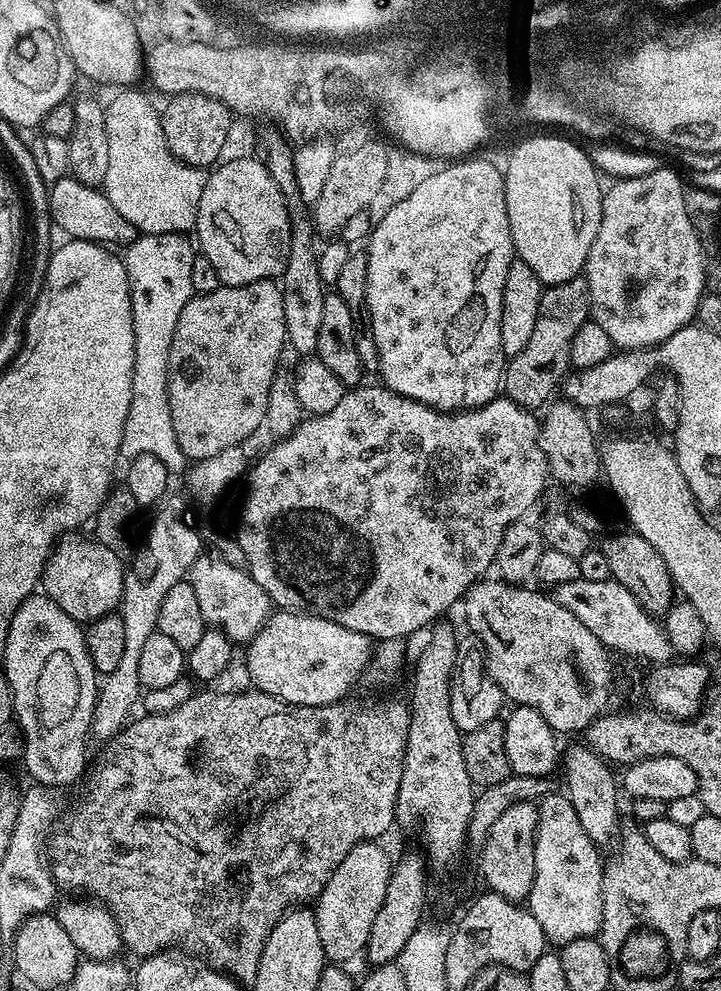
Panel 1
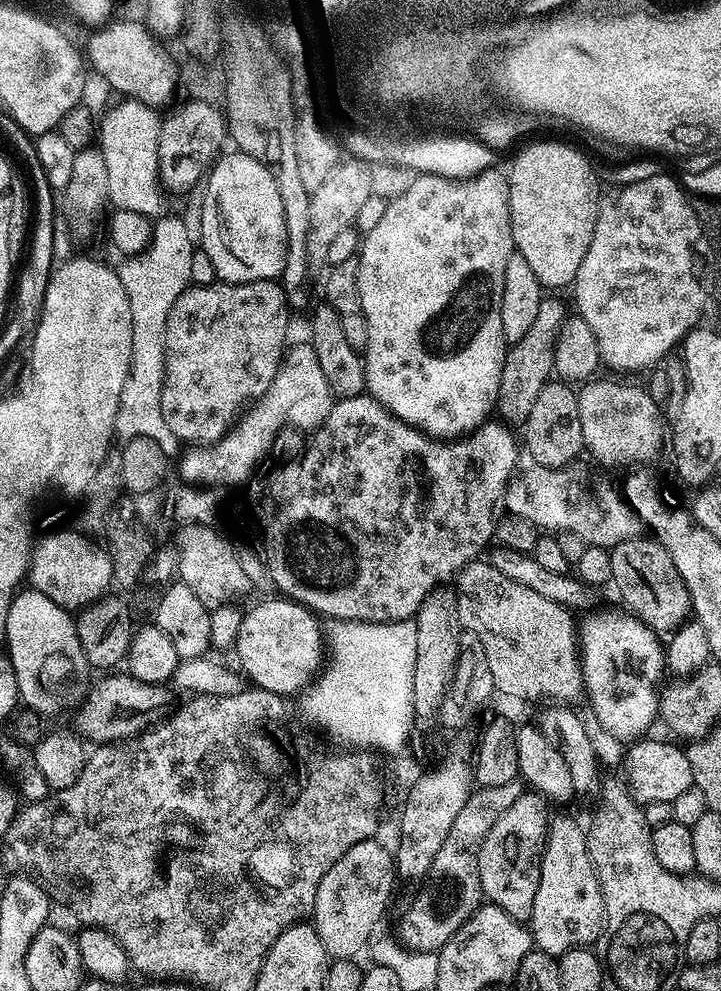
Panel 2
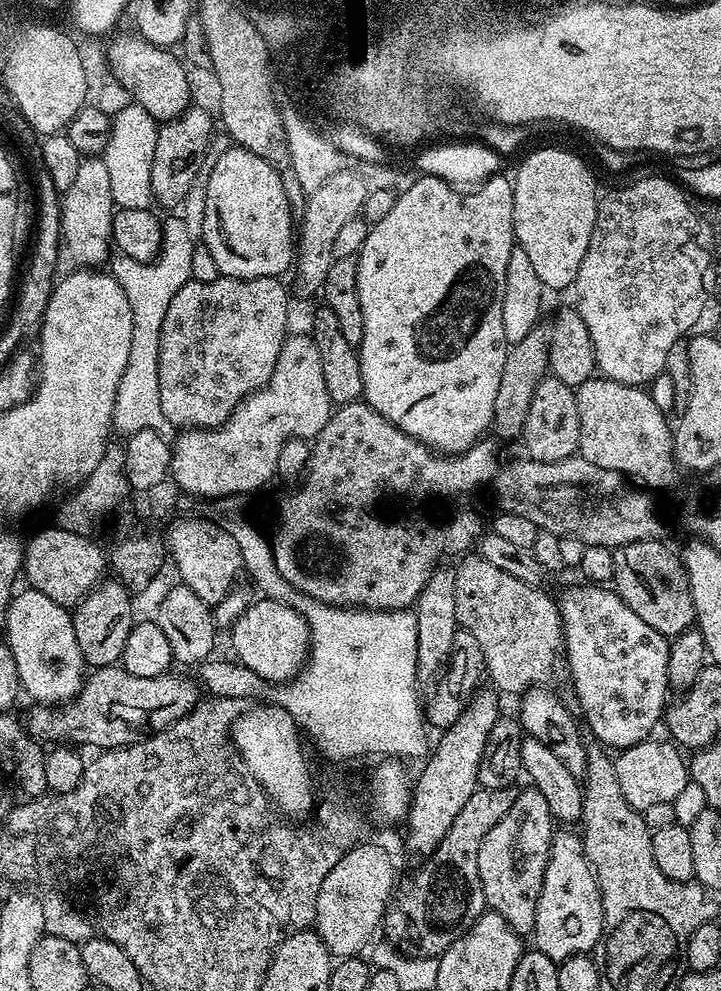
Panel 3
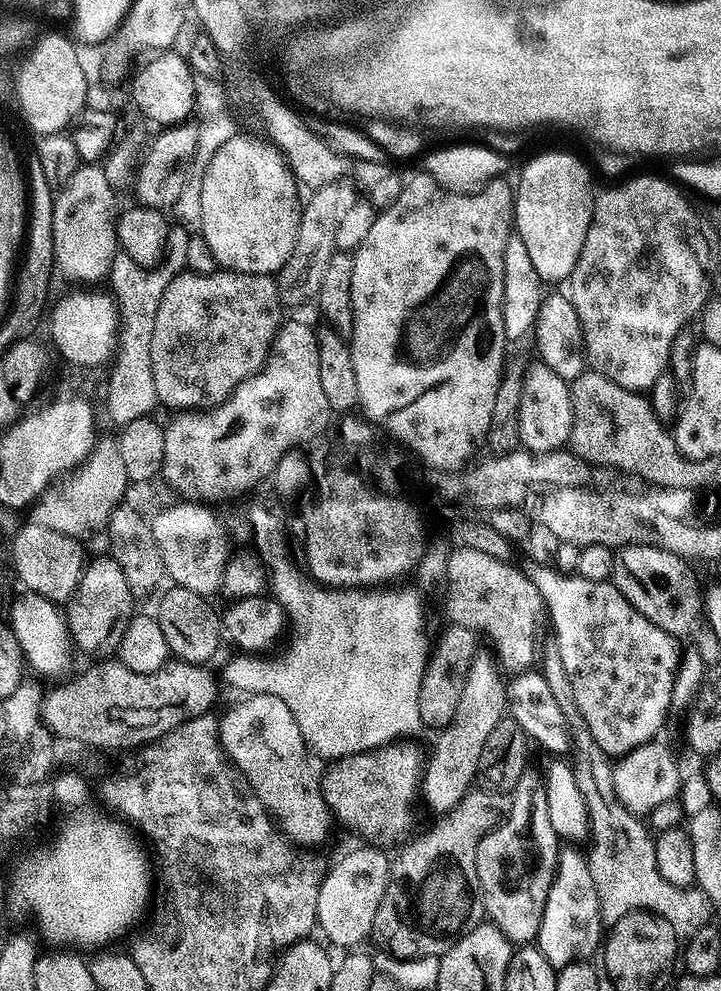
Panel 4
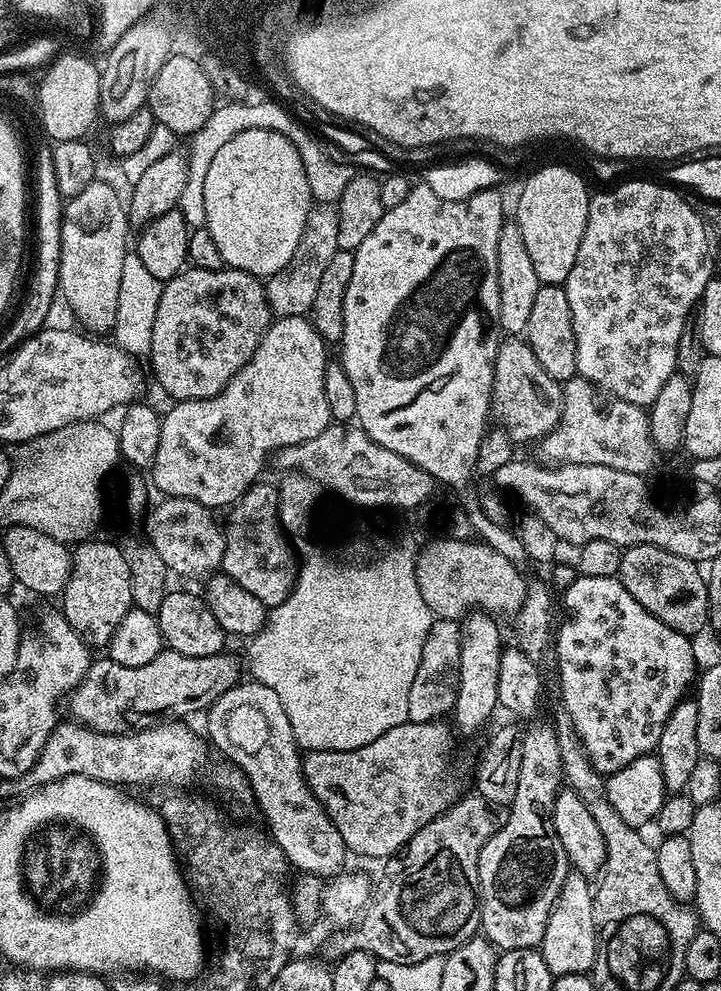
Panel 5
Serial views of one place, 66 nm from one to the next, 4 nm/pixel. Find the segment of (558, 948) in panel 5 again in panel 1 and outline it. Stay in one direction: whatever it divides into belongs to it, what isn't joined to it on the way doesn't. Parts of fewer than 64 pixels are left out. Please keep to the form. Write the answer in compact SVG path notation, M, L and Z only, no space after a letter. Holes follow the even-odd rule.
M554 790L549 796L538 801L540 821L536 827L536 845L534 846L534 886L530 890L526 907L538 918L542 925L542 934L549 945L563 946L578 938L590 938L599 933L602 926L602 882L604 881L605 861L600 860L601 849L597 848L591 838L582 830L578 814L568 800L567 795Z

